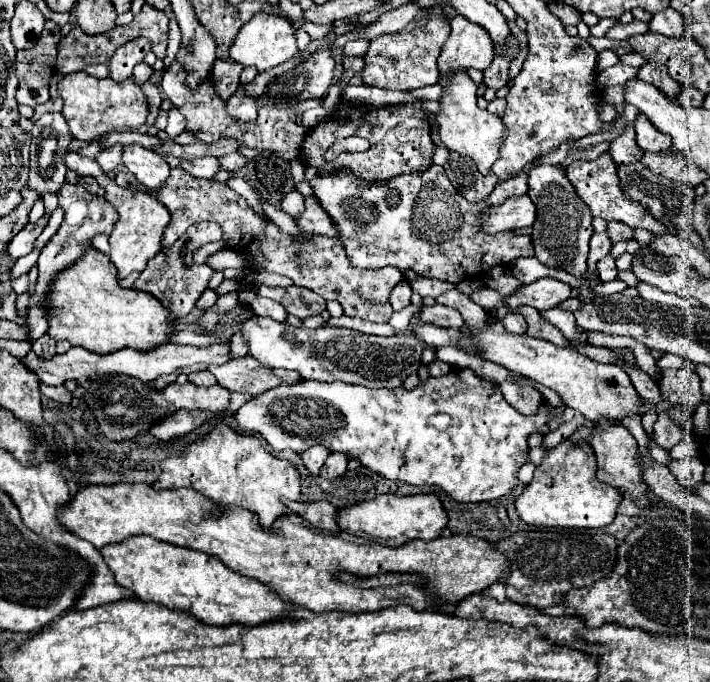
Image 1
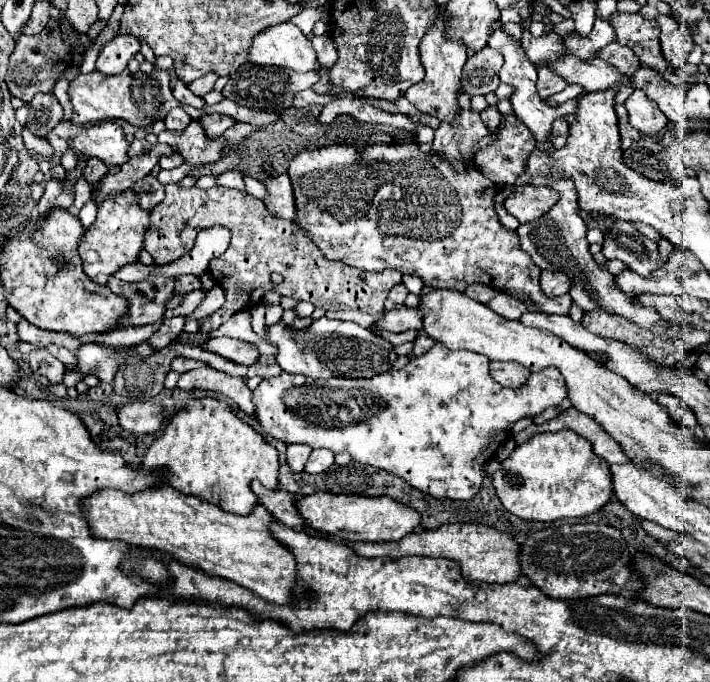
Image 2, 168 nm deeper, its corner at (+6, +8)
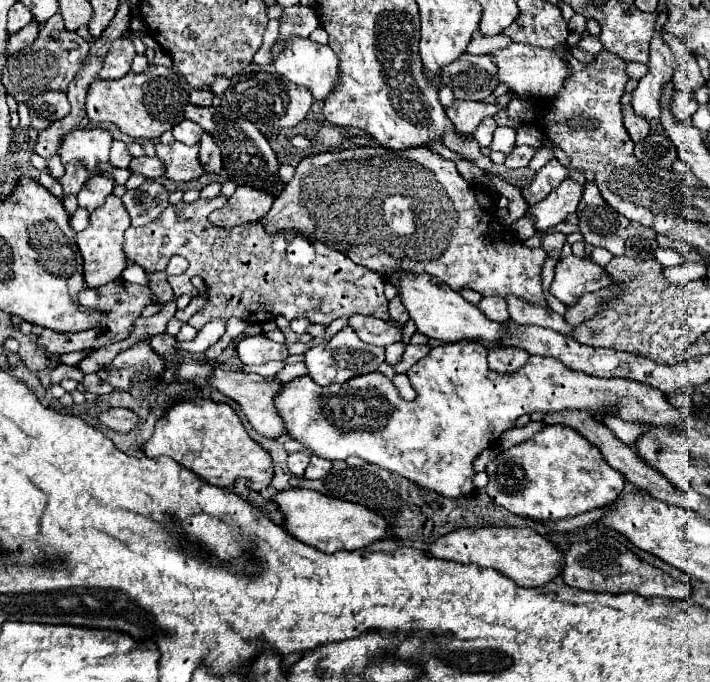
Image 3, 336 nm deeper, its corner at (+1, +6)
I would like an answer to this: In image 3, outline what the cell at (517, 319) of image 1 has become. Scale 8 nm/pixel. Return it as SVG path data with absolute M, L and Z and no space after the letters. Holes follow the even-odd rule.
M492 296L492 298L484 298L478 308L488 314L490 320L496 320L496 322L508 322L510 320L510 312L508 312L508 304L504 298L500 296Z

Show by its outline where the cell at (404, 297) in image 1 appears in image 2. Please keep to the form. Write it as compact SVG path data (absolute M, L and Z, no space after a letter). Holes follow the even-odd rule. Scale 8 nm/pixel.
M397 284L391 292L389 292L389 298L387 298L387 302L385 302L385 310L391 310L391 308L395 308L395 306L401 306L403 302L405 302L405 298L407 298L407 288L403 286L403 284Z

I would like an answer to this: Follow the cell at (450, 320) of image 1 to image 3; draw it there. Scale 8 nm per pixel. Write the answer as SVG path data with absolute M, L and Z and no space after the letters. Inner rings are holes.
M352 316L350 326L360 336L360 340L374 346L388 346L402 340L402 330L392 320L380 320L372 316Z

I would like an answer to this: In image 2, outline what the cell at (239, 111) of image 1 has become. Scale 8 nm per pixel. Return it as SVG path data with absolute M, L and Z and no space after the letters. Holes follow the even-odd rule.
M203 114L199 118L199 122L209 138L219 138L227 128L231 128L235 124L233 118L223 116L223 114Z

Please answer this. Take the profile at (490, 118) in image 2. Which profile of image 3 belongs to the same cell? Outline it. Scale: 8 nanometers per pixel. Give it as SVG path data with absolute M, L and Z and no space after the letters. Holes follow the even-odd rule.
M486 118L484 124L480 124L480 128L476 128L476 132L472 134L480 146L490 146L492 144L492 136L496 130L496 122L494 118Z

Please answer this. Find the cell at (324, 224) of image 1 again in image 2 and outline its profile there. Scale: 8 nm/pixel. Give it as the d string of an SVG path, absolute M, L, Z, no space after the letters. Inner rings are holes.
M279 174L275 178L267 178L263 180L265 188L267 188L267 198L265 208L269 214L273 214L275 218L285 218L285 220L293 220L295 218L295 200L293 200L293 188L291 188L291 180L287 174Z

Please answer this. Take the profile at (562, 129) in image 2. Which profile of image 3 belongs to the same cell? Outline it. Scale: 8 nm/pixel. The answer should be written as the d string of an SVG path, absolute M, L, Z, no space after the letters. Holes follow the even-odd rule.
M514 146L514 150L506 156L504 166L506 168L524 168L530 164L530 160L534 158L536 152L538 152L538 148L532 148L532 146Z

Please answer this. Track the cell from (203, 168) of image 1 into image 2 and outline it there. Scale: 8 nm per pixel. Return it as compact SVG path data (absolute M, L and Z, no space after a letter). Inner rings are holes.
M169 154L169 156L161 156L159 158L159 168L161 170L171 170L183 164L183 158L179 158L179 154Z

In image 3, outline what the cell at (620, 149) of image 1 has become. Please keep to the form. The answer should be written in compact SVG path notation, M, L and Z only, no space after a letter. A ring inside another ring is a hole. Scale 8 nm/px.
M624 104L622 112L624 112L624 126L626 126L632 142L640 142L644 136L650 134L650 124L644 118L636 116L630 104Z

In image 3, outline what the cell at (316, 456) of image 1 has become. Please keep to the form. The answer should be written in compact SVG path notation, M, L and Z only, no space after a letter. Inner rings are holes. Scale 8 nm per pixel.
M294 452L294 454L290 454L288 456L288 468L290 468L290 472L296 474L296 476L304 476L308 460L310 460L310 454L306 454L306 452Z

